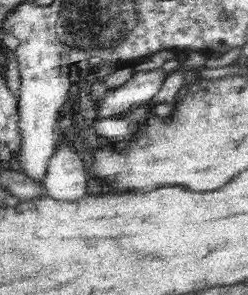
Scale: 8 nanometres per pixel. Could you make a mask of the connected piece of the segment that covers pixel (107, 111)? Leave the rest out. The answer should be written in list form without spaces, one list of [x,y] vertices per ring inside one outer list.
[[[162,69],[148,73],[135,72],[134,77],[131,77],[126,85],[107,89],[96,108],[96,119],[119,118],[122,113],[146,103],[158,93],[165,78]]]

